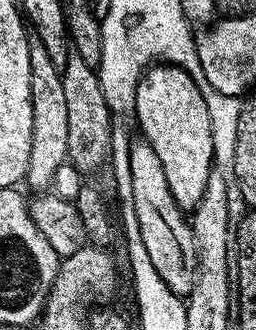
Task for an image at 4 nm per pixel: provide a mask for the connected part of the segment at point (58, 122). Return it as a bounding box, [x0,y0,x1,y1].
[25,42,68,190]

